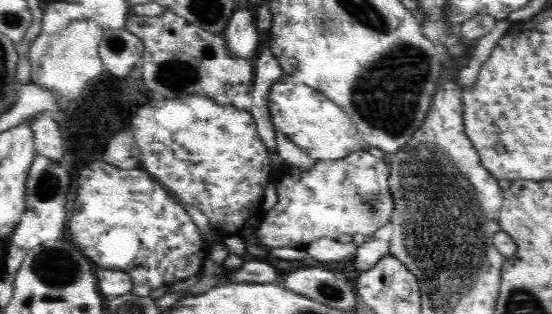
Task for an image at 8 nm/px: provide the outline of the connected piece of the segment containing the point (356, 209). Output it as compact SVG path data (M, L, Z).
M362 149L353 151L342 159L328 162L317 161L312 170L302 171L291 167L287 175L279 179L276 205L261 216L261 224L255 230L256 239L266 247L305 246L322 237L337 239L342 233L354 236L360 233L364 237L372 236L376 229L384 227L394 211L394 198L389 190L390 164Z

